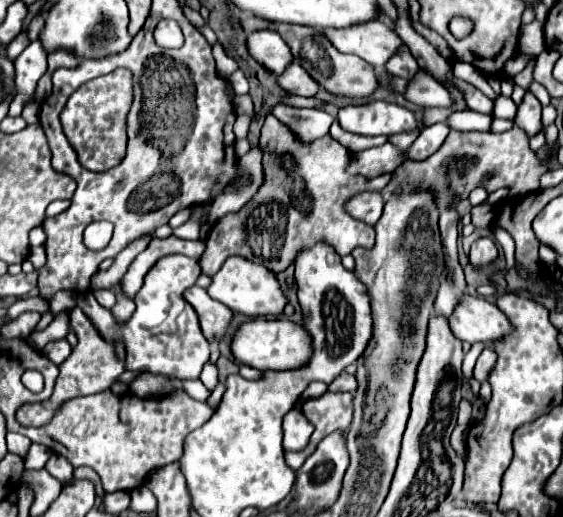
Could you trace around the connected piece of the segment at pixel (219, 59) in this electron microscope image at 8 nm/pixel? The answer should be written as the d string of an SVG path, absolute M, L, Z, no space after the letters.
M215 44L215 46L213 46L213 56L215 56L215 62L217 62L217 72L219 72L219 76L225 78L225 80L239 68L237 62L225 54L225 50L221 48L221 44Z

